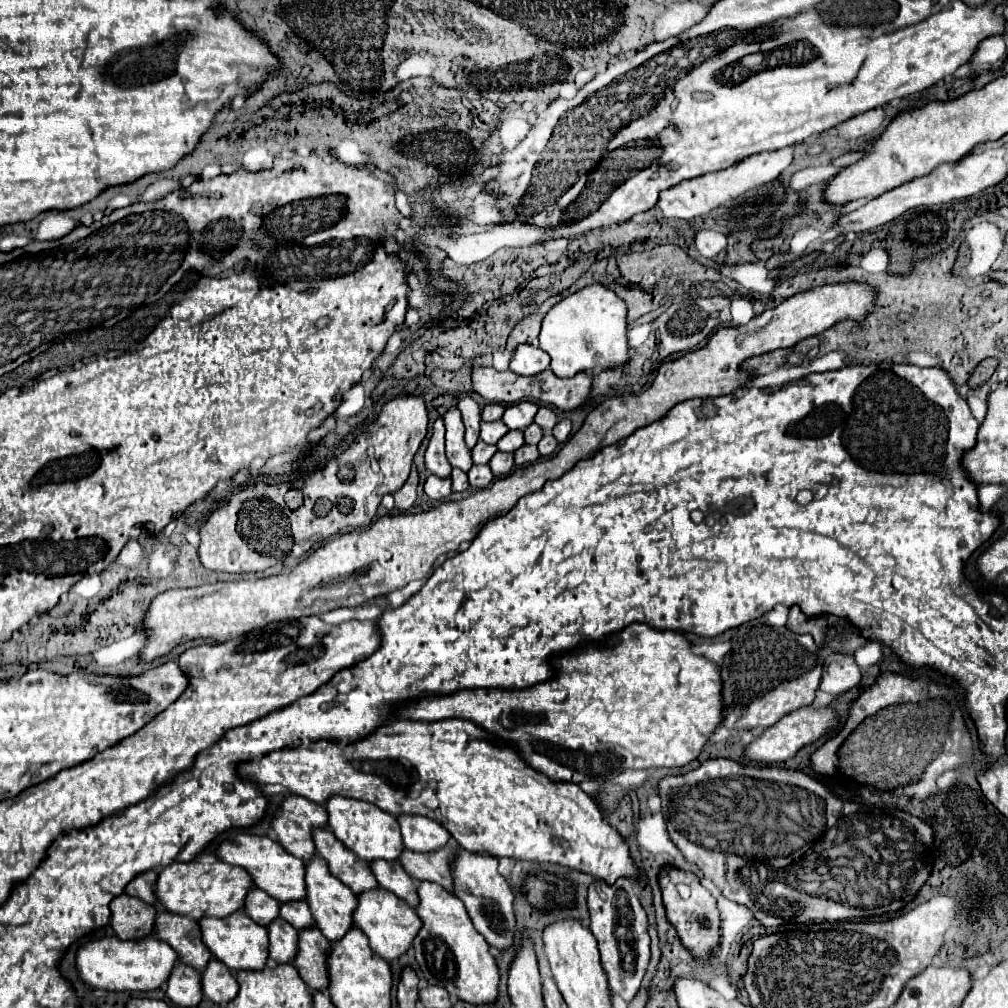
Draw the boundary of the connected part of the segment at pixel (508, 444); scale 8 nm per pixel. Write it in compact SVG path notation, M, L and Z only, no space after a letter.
M508 431L508 433L496 443L498 451L516 451L516 449L522 447L522 445L524 445L524 435L522 435L522 431Z

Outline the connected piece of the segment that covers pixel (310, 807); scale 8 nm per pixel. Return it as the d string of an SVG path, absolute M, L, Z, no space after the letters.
M286 795L274 813L270 827L288 853L308 861L314 855L312 829L326 827L324 819L328 819L328 815L324 815L324 805L316 805L298 795Z

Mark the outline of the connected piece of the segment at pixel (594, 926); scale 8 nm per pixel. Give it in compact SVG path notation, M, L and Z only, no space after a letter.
M630 877L618 879L614 885L604 881L594 881L588 887L588 911L590 911L590 929L598 941L600 961L608 975L612 991L616 991L624 1001L630 1001L644 977L648 959L650 959L650 937L648 937L648 919L646 911L640 905L636 893L636 883Z

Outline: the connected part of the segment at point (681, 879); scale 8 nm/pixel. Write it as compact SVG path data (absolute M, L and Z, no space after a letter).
M666 865L660 871L658 885L662 889L666 917L676 927L682 945L698 961L710 959L710 955L714 953L714 947L720 943L720 911L718 911L716 899L710 895L710 891L706 887L702 887L700 879L692 871L676 869L672 865Z

